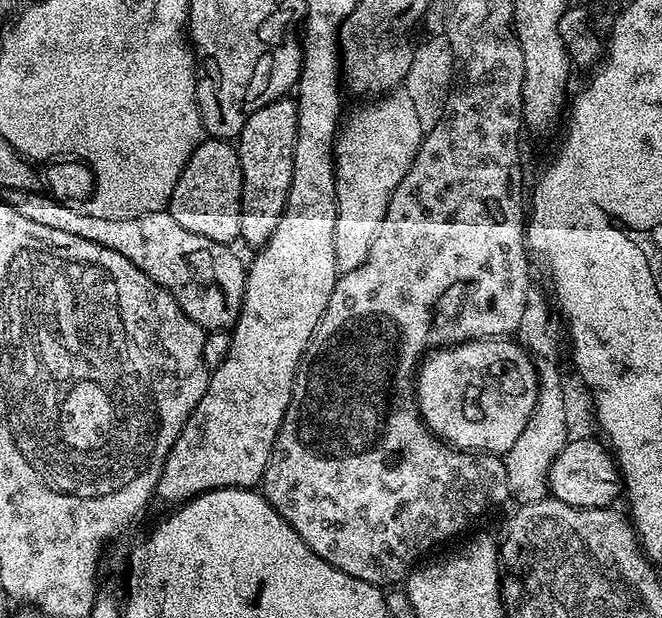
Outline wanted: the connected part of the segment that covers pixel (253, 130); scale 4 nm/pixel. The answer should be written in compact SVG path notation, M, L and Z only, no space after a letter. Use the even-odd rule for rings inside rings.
M281 98L262 106L242 126L238 137L238 151L240 153L240 165L242 166L242 226L240 227L240 240L248 243L252 250L260 250L268 243L274 234L274 228L278 226L280 215L290 194L290 182L294 174L294 142L298 138L298 118L296 117L296 102L292 98Z

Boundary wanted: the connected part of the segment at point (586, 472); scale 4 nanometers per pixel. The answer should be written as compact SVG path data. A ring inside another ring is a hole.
M600 438L597 440L569 439L549 468L547 491L550 493L551 499L566 502L566 506L575 508L613 507L617 503L615 500L621 499L622 496L622 477L607 443Z

